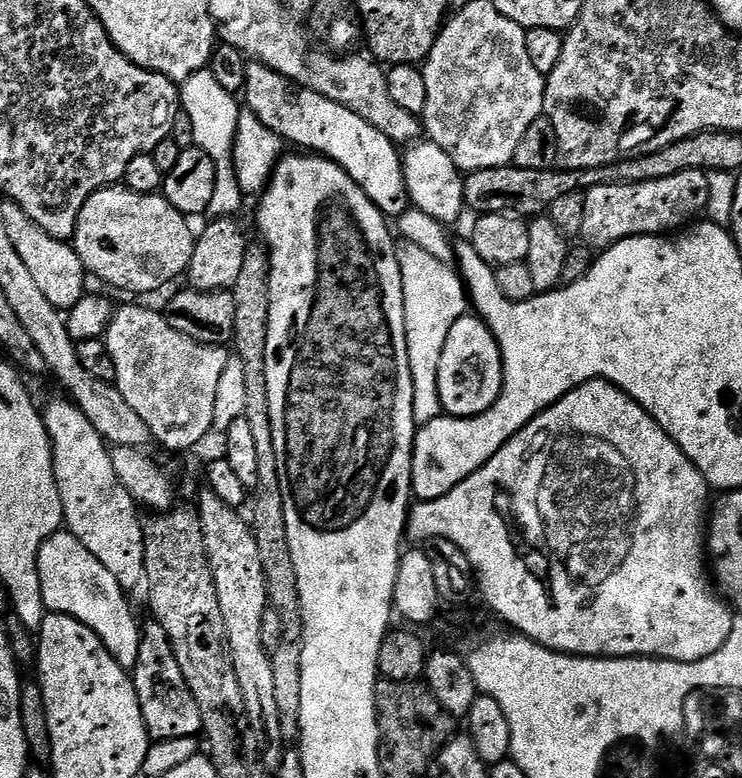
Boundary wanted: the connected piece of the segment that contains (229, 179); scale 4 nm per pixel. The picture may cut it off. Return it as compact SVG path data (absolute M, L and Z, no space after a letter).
M210 70L194 73L182 81L179 89L180 107L190 118L190 126L194 126L195 147L206 150L206 154L214 158L216 181L207 215L212 218L235 217L236 211L246 203L245 194L238 186L238 178L234 174L234 138L238 130L241 105L233 93L222 90L221 84L214 79L214 74Z

